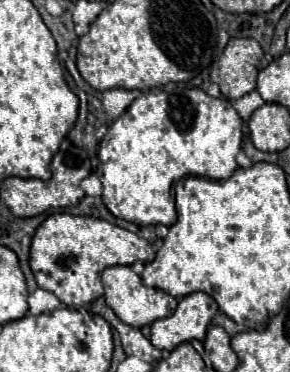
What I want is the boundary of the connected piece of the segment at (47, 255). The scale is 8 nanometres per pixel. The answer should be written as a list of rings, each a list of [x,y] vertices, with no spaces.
[[[55,213],[47,217],[31,243],[31,269],[37,285],[55,293],[65,305],[85,305],[104,295],[101,273],[109,265],[133,265],[135,261],[153,261],[153,247],[139,235],[105,219],[73,217]]]

